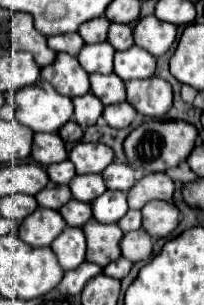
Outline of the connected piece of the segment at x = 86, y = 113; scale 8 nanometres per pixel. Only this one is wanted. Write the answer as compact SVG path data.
M93 93L75 97L75 99L73 99L73 105L75 105L73 119L75 119L81 127L95 125L95 121L97 121L97 119L101 117L101 113L103 113L103 103L101 103Z

